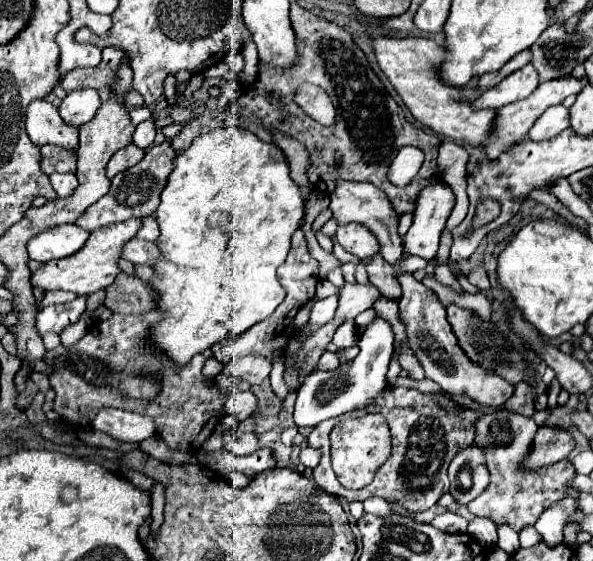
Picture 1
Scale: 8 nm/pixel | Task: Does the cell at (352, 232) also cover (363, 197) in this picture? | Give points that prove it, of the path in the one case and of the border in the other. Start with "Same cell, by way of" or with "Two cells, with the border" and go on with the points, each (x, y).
Two cells, with the border (339, 225), (354, 222), (365, 225), (379, 242), (380, 252)

